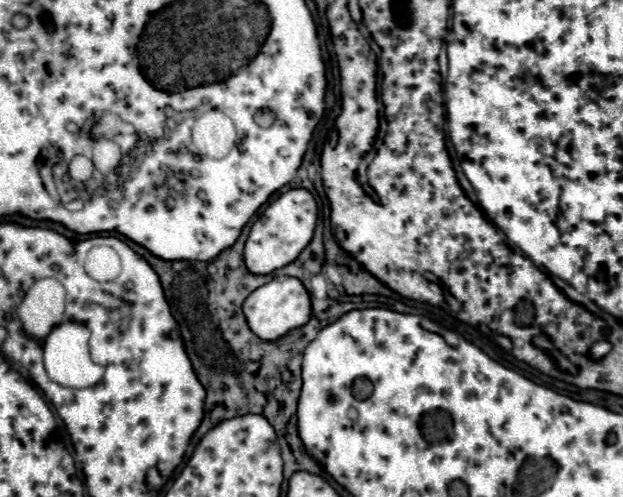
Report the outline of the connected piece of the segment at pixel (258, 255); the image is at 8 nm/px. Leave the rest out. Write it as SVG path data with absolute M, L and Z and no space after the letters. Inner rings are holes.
M290 189L282 193L274 203L266 207L260 219L252 225L246 247L244 263L254 275L268 275L288 263L292 263L300 251L310 243L318 221L318 207L314 197L306 189Z

